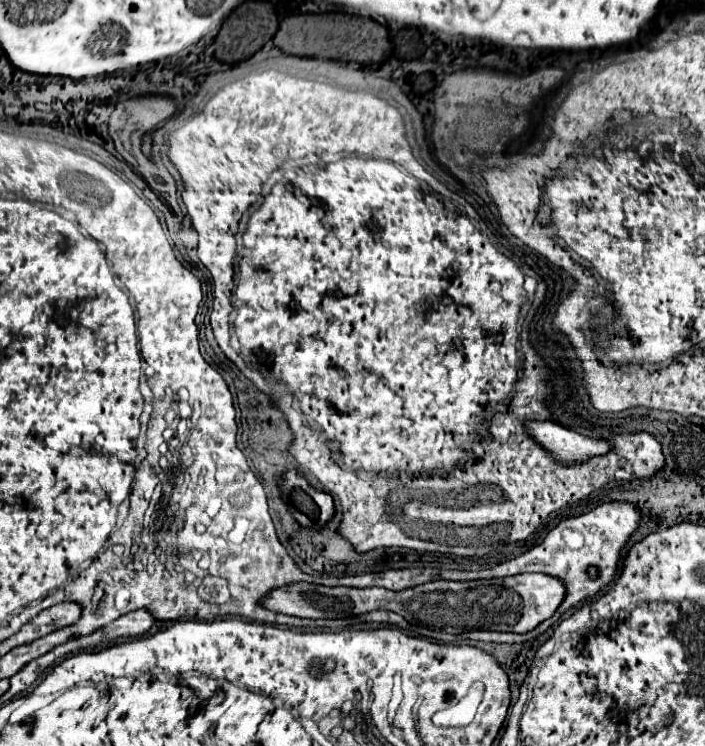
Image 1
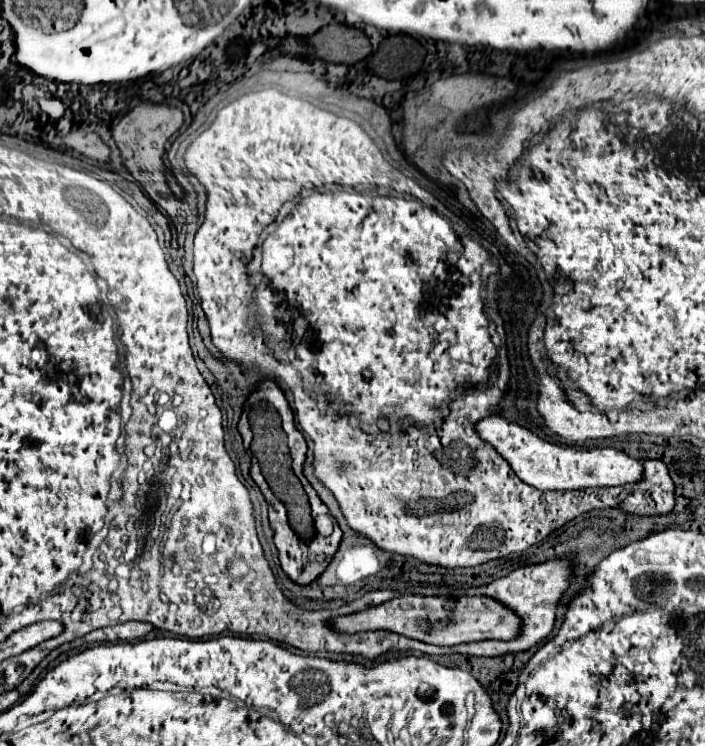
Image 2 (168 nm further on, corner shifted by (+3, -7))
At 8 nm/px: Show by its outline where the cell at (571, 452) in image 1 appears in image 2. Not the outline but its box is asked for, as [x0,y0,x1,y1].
[476,416,644,490]

